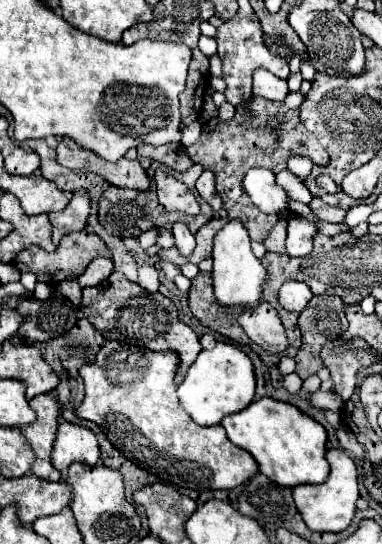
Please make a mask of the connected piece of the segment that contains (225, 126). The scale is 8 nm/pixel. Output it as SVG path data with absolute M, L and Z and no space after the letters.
M252 97L248 103L242 103L236 107L236 115L230 121L220 121L218 117L206 121L202 125L200 139L186 147L188 157L192 163L200 163L206 169L212 169L216 175L216 191L224 201L224 209L228 211L228 219L238 219L248 229L252 241L264 241L268 237L270 227L278 221L278 217L264 215L256 207L252 207L252 201L248 199L246 191L242 189L242 179L248 169L253 167L265 167L275 174L287 168L288 159L292 155L298 157L310 157L314 165L328 164L328 153L318 143L318 139L300 123L298 109L288 111L284 117L284 131L280 133L280 139L274 139L274 133L268 131L270 121L270 101L264 97Z

